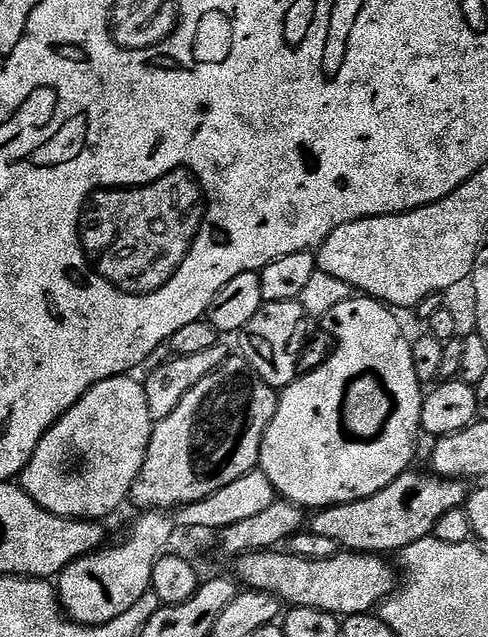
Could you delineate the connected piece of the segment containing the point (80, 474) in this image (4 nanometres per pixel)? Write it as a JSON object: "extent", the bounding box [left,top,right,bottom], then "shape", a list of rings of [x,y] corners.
{"extent":[21,375,153,522],"shape":[[[130,375],[114,376],[97,386],[93,386],[41,438],[41,442],[37,446],[33,458],[29,458],[29,462],[23,467],[21,473],[21,487],[29,494],[29,498],[33,498],[33,502],[37,502],[37,506],[49,510],[49,514],[57,514],[63,517],[64,520],[93,520],[103,522],[106,521],[106,516],[113,515],[123,503],[125,505],[128,503],[131,487],[137,478],[137,474],[141,474],[141,466],[145,462],[145,454],[149,450],[151,429],[153,427],[153,421],[149,414],[149,402],[145,402],[145,390],[142,383],[138,379],[136,381],[131,379],[135,378],[132,378]]]}

